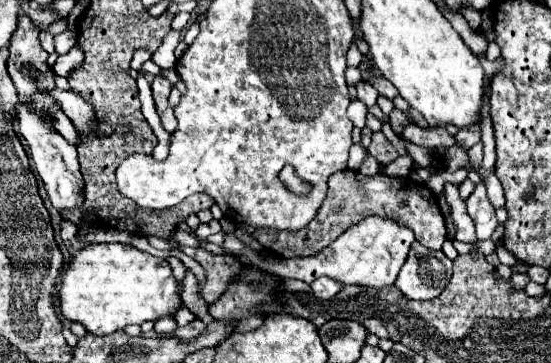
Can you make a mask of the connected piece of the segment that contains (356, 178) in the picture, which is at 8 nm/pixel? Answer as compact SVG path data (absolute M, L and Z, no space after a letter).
M338 171L328 181L328 195L318 211L318 215L306 225L302 231L274 231L274 229L256 229L254 237L262 247L270 253L290 259L290 257L308 257L320 253L334 239L338 239L346 229L360 223L364 217L378 215L384 219L392 219L398 225L404 225L414 231L416 241L420 241L428 249L442 249L446 241L444 217L440 213L438 201L434 193L424 183L414 183L410 177L398 179L388 177L384 173L376 173L374 177L366 177L358 171Z

